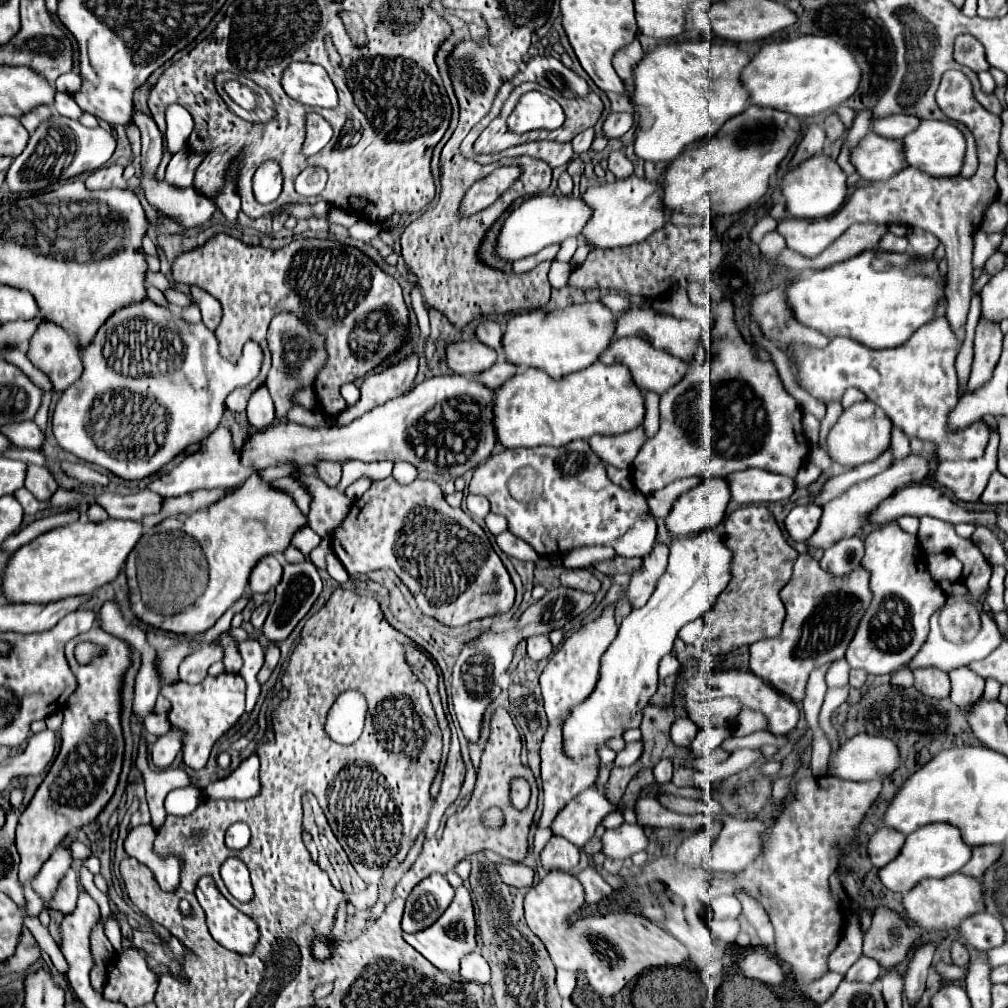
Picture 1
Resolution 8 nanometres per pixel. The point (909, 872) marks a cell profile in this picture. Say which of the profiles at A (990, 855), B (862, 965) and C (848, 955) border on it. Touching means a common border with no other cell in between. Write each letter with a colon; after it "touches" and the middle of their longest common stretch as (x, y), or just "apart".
A: touches (969, 860)
B: apart
C: apart

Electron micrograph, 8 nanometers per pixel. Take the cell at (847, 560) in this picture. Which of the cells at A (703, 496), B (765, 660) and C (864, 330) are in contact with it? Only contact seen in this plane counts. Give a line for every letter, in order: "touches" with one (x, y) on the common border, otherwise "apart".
A: apart
B: touches (834, 574)
C: apart

